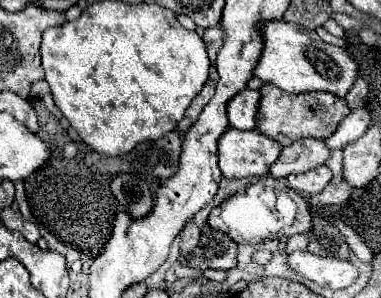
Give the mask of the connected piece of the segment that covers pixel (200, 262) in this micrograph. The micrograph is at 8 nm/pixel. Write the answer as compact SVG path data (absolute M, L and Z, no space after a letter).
M210 228L206 234L202 234L194 254L188 260L184 260L182 256L178 260L198 270L230 270L236 268L236 252L238 244L234 240L228 240L224 232L216 232L214 228Z

